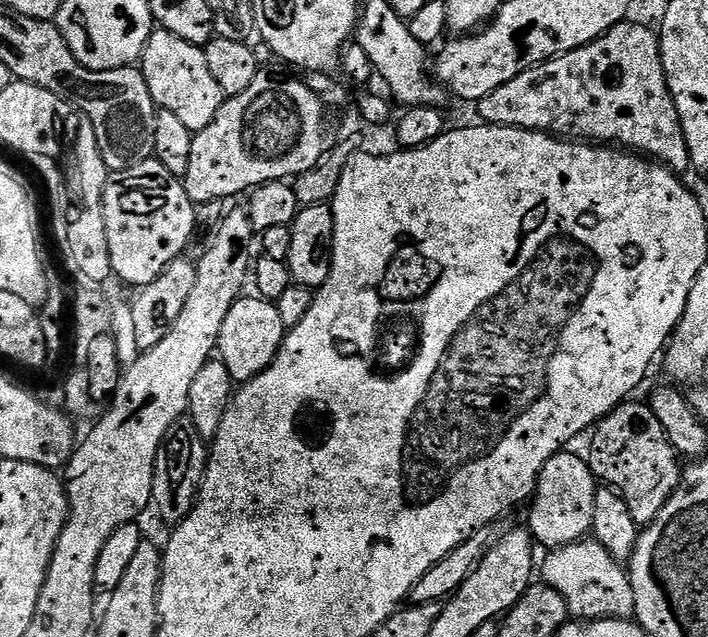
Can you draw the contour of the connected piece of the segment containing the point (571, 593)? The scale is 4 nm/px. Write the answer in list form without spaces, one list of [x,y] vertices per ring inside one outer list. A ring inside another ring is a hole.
[[[585,538],[577,544],[567,544],[561,548],[553,548],[543,557],[542,572],[544,568],[543,583],[549,584],[562,598],[566,598],[568,611],[578,620],[626,620],[635,613],[634,590],[632,589],[631,575],[626,571],[625,565],[614,559],[608,553],[608,547],[595,538]]]

